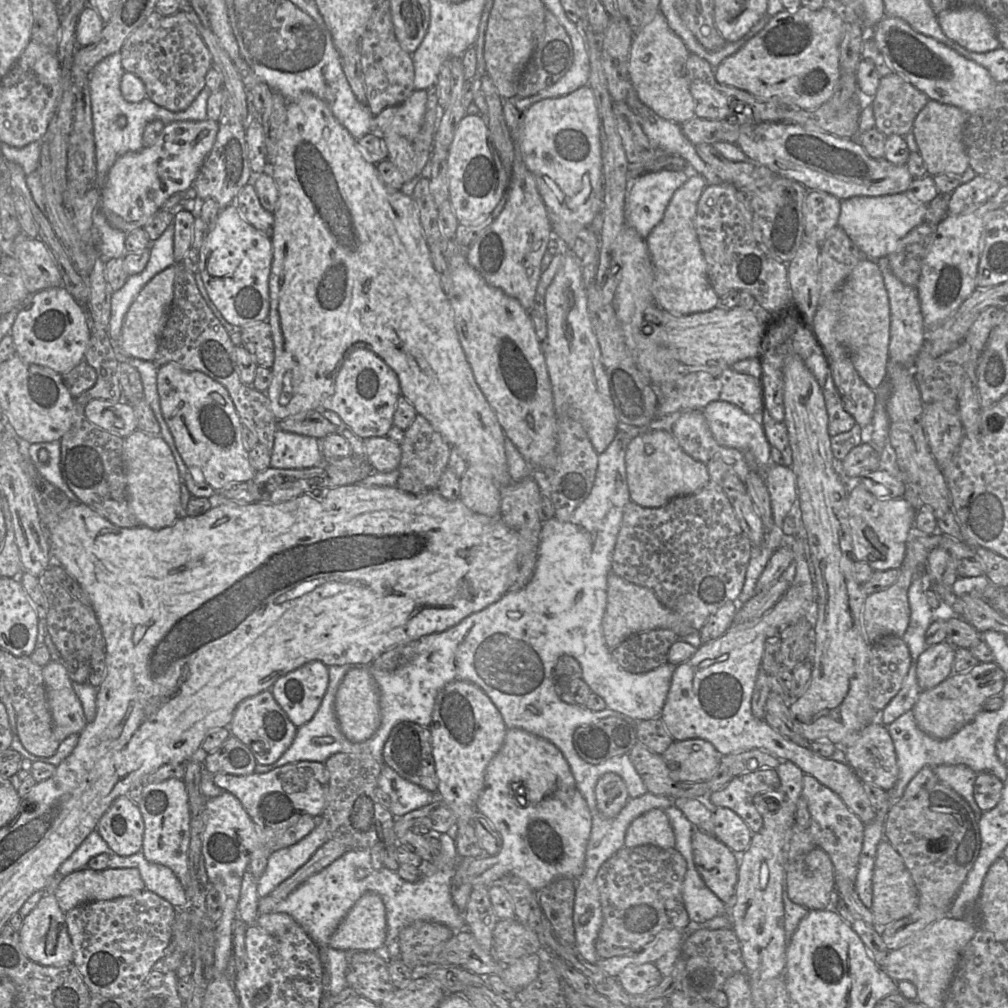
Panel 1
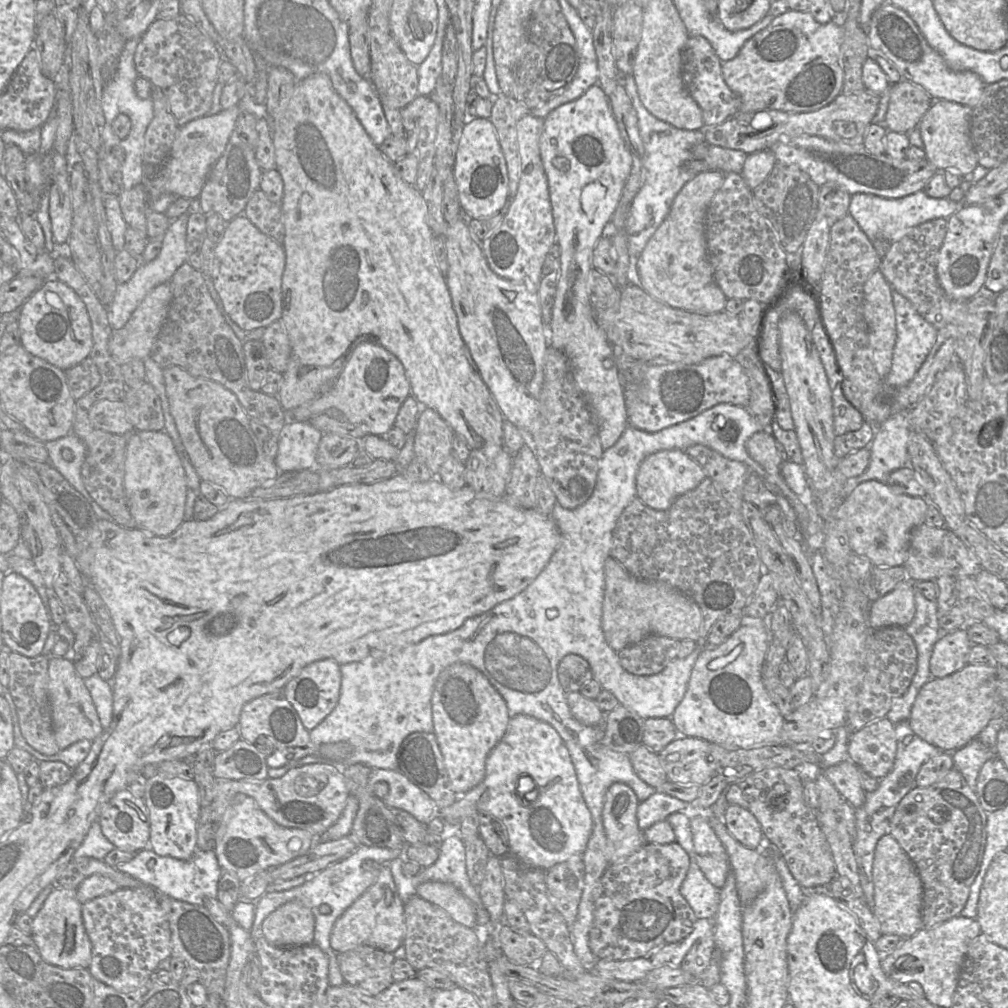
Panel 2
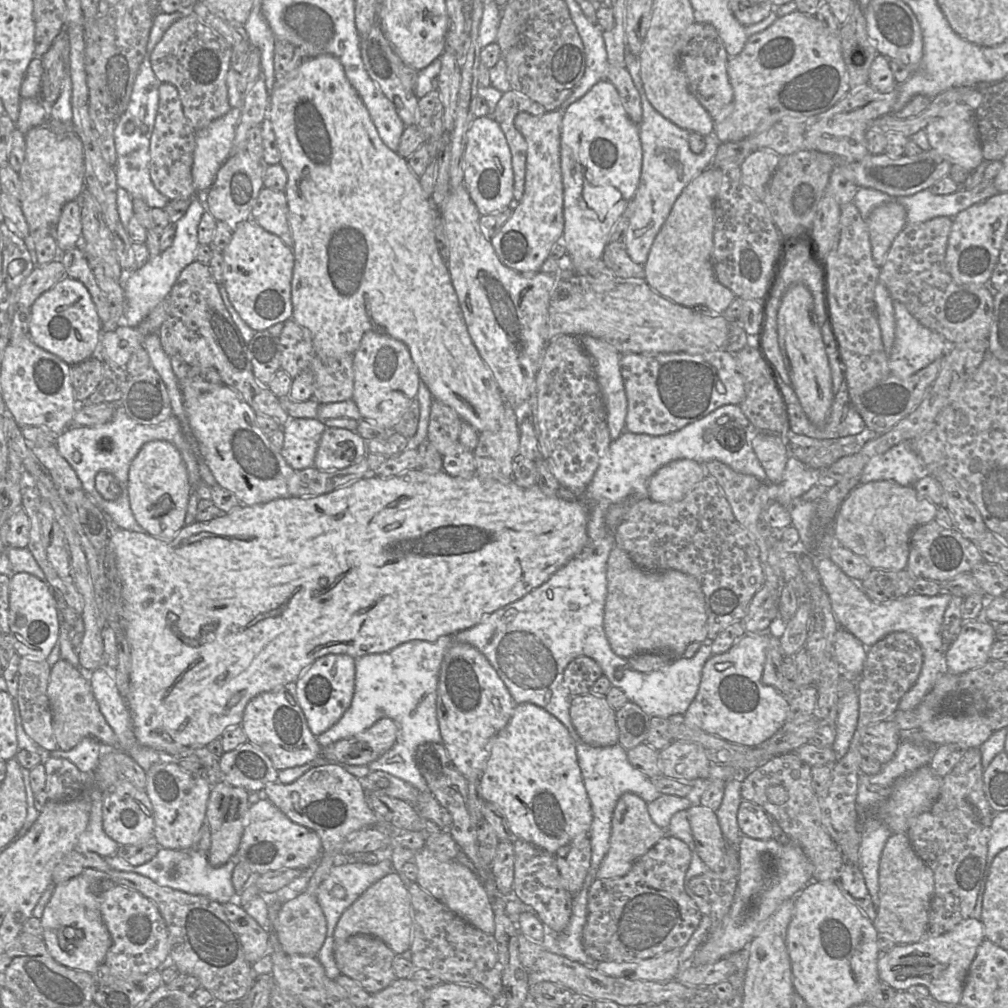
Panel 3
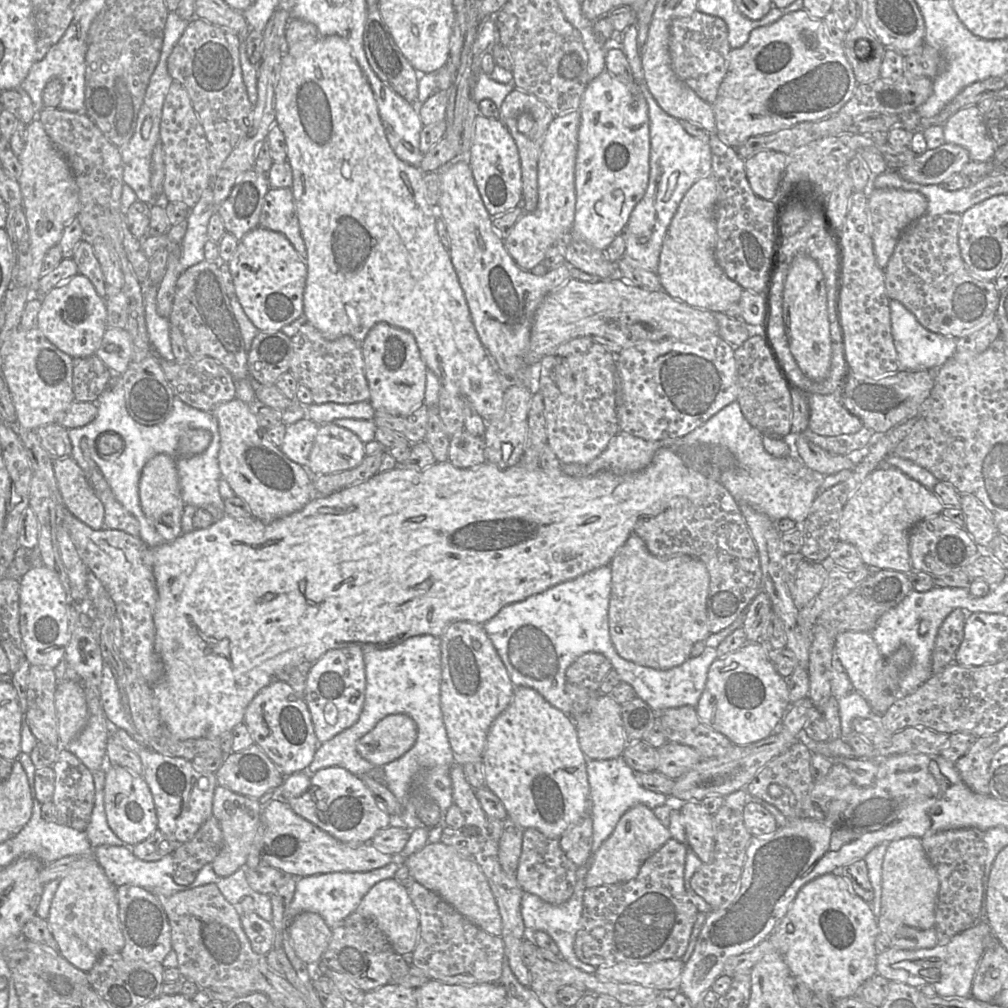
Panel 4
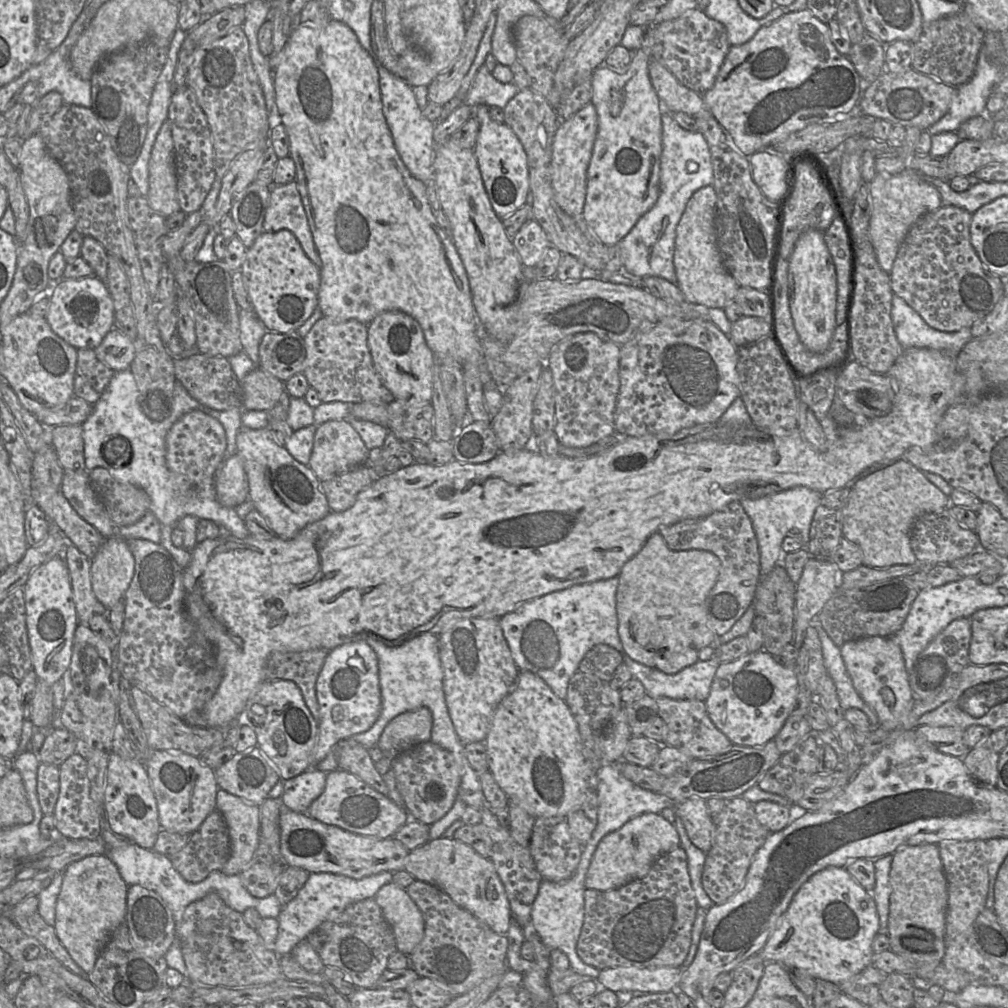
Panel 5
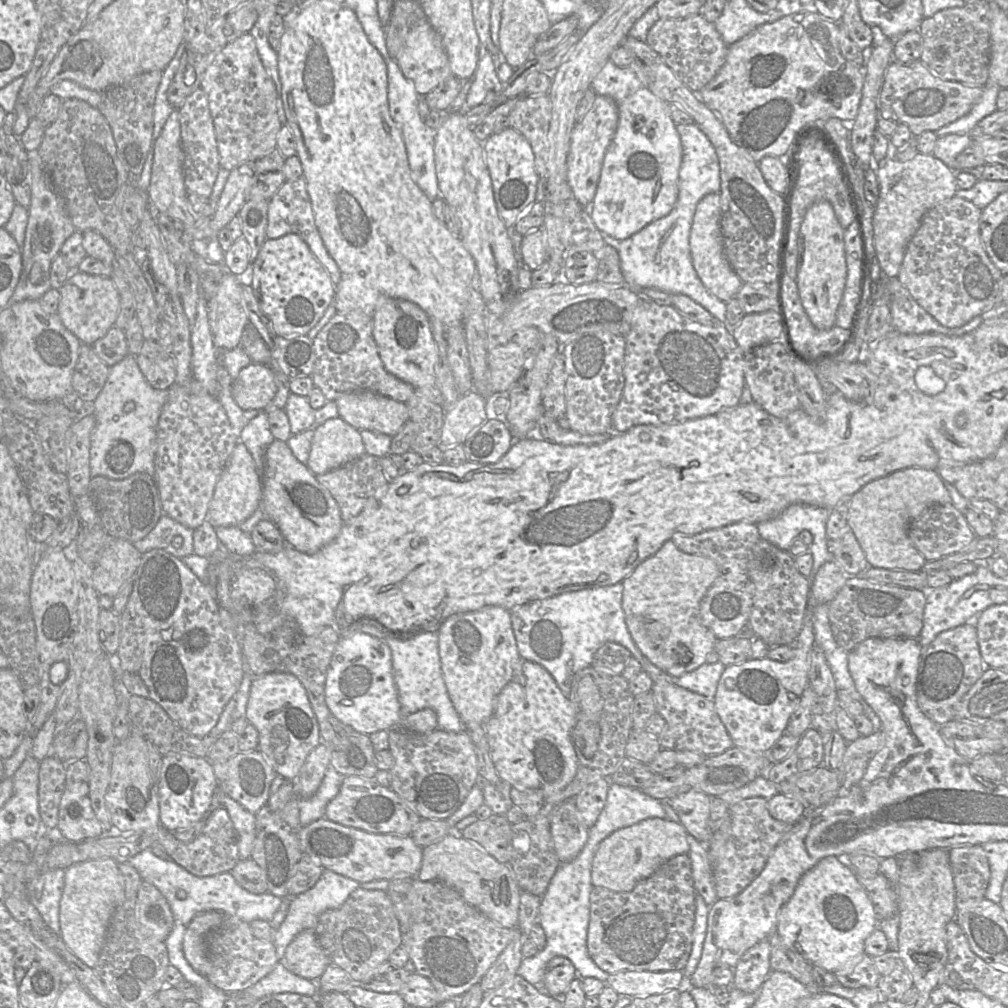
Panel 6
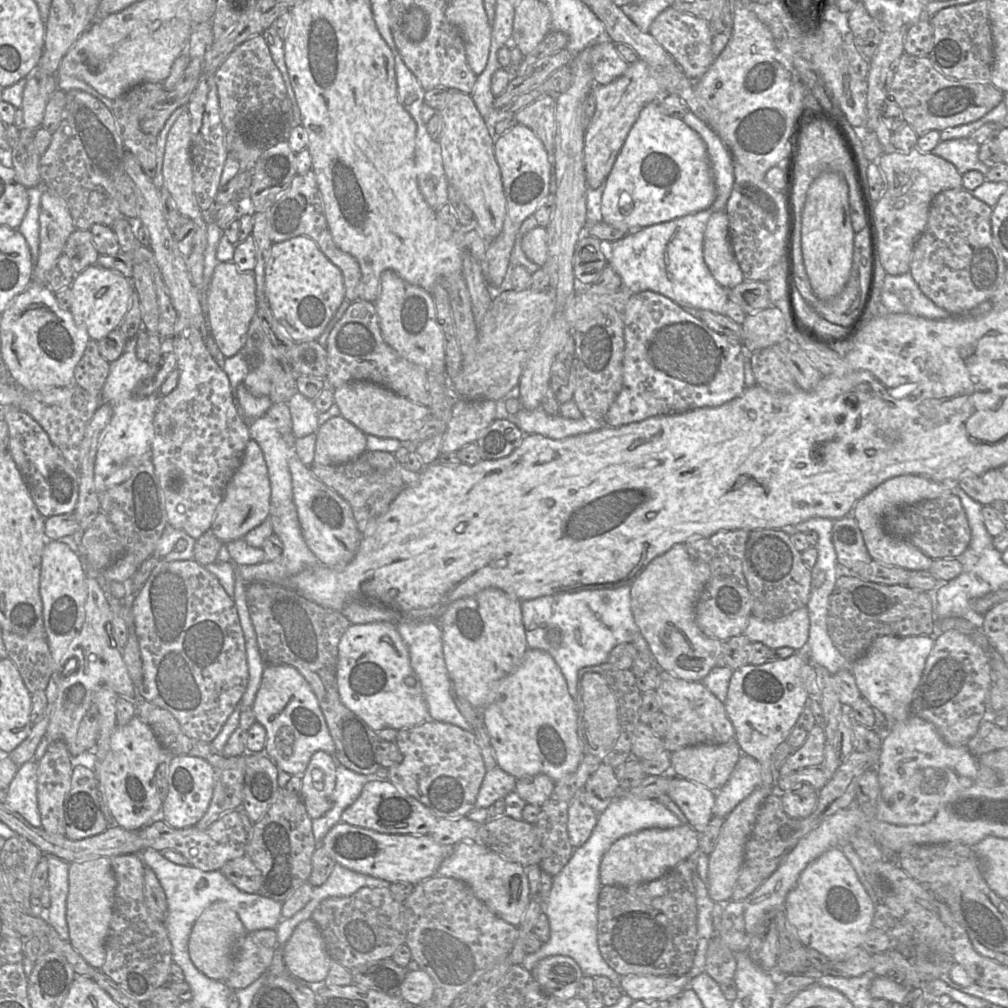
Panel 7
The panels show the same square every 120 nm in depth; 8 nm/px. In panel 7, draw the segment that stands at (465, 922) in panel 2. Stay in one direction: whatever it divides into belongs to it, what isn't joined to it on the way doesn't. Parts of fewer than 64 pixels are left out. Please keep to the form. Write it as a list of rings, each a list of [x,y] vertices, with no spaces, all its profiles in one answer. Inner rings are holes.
[[[461,841],[449,849],[436,875],[455,878],[467,883],[475,896],[497,916],[511,925],[518,926],[531,900],[526,867],[505,860],[481,843]]]

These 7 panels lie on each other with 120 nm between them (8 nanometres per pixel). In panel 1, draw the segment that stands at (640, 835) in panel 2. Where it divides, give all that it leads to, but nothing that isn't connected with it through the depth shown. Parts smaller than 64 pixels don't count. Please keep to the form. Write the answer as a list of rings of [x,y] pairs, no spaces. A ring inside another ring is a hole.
[[[615,773],[602,775],[595,786],[597,808],[607,818],[614,818],[630,799],[623,779]]]

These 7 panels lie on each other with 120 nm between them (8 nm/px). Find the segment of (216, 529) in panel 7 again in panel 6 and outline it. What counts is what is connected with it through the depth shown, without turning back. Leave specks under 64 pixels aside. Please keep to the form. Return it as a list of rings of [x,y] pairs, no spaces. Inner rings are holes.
[[[238,441],[227,464],[217,481],[213,497],[209,504],[207,521],[216,527],[239,526],[247,520],[261,505],[261,473],[246,446]]]

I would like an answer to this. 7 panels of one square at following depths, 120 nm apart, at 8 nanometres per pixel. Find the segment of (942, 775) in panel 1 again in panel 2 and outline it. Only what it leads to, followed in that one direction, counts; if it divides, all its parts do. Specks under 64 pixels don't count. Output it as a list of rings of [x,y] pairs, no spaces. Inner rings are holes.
[[[974,739],[952,753],[953,768],[962,774],[969,787],[976,793],[979,771],[984,763],[994,756],[996,756],[995,750]]]

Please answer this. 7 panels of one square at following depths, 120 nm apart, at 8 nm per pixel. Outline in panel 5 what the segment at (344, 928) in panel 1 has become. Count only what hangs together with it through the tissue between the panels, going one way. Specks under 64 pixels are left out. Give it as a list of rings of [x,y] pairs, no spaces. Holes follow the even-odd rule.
[[[393,882],[382,886],[374,900],[394,932],[397,951],[410,955],[424,936],[421,911],[407,890]]]

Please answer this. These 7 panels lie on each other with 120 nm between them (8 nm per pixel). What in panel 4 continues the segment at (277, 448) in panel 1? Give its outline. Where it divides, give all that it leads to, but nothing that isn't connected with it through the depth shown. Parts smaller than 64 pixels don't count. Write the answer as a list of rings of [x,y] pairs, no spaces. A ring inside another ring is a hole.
[[[308,418],[286,425],[284,442],[279,448],[290,460],[307,468],[318,428],[319,425]]]

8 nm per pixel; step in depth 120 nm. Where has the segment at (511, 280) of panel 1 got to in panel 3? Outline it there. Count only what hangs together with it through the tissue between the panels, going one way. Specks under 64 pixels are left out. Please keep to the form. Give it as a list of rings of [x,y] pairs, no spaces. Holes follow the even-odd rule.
[[[546,111],[543,115],[534,116],[527,112],[520,112],[514,120],[516,129],[526,139],[527,163],[525,190],[521,201],[513,210],[511,217],[501,230],[490,238],[491,245],[499,259],[506,267],[518,273],[537,273],[552,249],[552,246],[562,240],[564,231],[563,216],[563,182],[560,164],[560,135],[563,111]]]

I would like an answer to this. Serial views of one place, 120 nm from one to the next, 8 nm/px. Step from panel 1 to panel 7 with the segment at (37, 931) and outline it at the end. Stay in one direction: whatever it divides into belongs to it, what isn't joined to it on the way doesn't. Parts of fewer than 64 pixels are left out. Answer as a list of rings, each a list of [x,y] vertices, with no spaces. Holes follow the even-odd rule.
[[[110,857],[69,863],[66,921],[69,942],[84,960],[100,970],[105,962],[105,943],[110,927],[116,891],[116,877]]]

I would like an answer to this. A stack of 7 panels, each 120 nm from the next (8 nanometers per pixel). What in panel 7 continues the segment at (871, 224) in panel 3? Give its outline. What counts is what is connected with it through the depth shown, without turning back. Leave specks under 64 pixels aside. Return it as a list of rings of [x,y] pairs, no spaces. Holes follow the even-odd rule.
[[[917,148],[908,153],[883,153],[872,163],[880,167],[886,179],[886,191],[873,209],[877,252],[886,274],[902,275],[910,270],[913,248],[927,225],[932,200],[944,190],[961,188],[962,174],[951,162]]]

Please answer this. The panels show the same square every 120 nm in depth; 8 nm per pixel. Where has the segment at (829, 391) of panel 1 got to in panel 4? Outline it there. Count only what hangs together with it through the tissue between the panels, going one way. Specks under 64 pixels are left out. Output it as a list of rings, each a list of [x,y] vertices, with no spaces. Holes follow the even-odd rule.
[[[843,387],[836,389],[830,394],[806,394],[811,402],[811,412],[809,420],[813,427],[810,427],[813,433],[820,436],[838,436],[841,434],[854,434],[865,427],[861,420],[850,413],[843,405]]]

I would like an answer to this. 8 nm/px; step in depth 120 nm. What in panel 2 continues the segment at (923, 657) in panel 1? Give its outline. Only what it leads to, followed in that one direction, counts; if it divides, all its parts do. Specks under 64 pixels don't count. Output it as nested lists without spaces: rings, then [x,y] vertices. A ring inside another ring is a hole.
[[[966,628],[942,635],[935,643],[930,658],[932,678],[944,678],[964,668],[973,645]]]

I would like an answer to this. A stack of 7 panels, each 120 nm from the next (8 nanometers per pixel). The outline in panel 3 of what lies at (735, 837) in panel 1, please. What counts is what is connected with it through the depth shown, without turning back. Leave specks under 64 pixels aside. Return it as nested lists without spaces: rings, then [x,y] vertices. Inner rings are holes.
[[[742,799],[737,812],[737,822],[744,836],[758,840],[772,838],[772,819],[761,806],[751,801]]]

